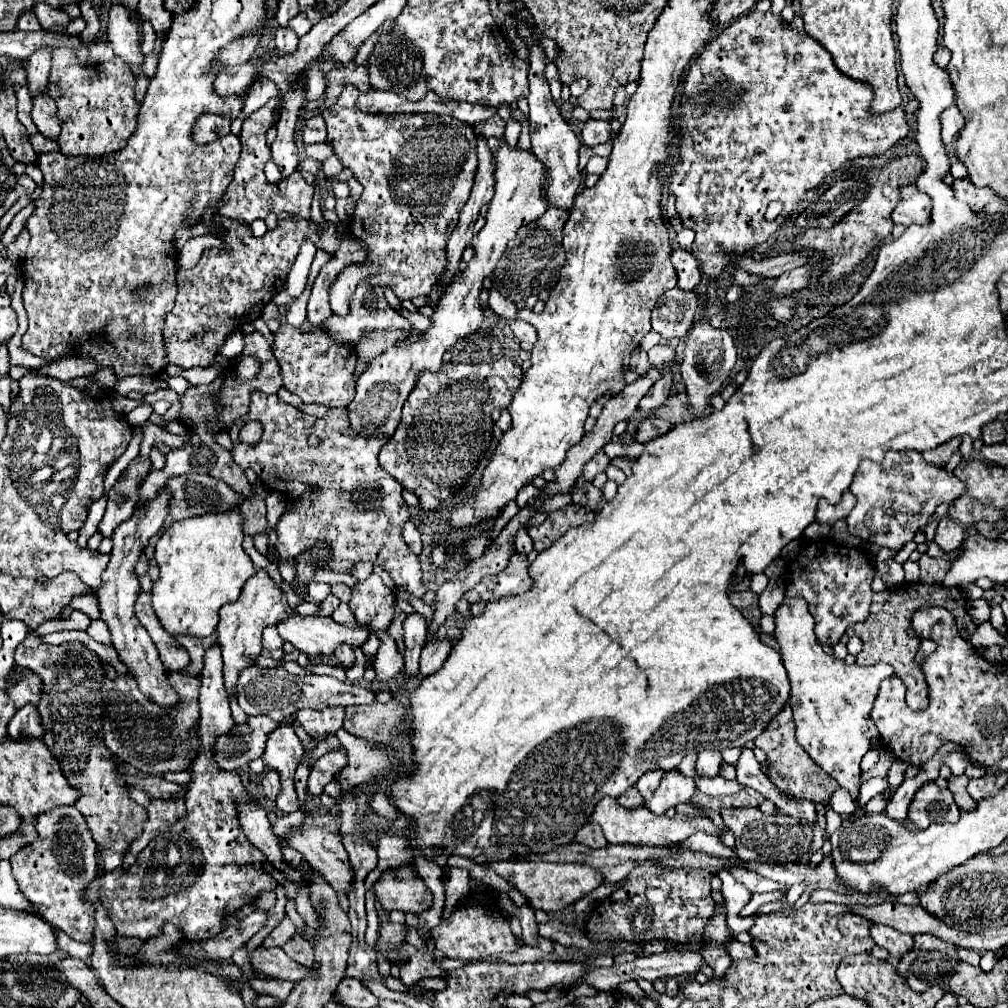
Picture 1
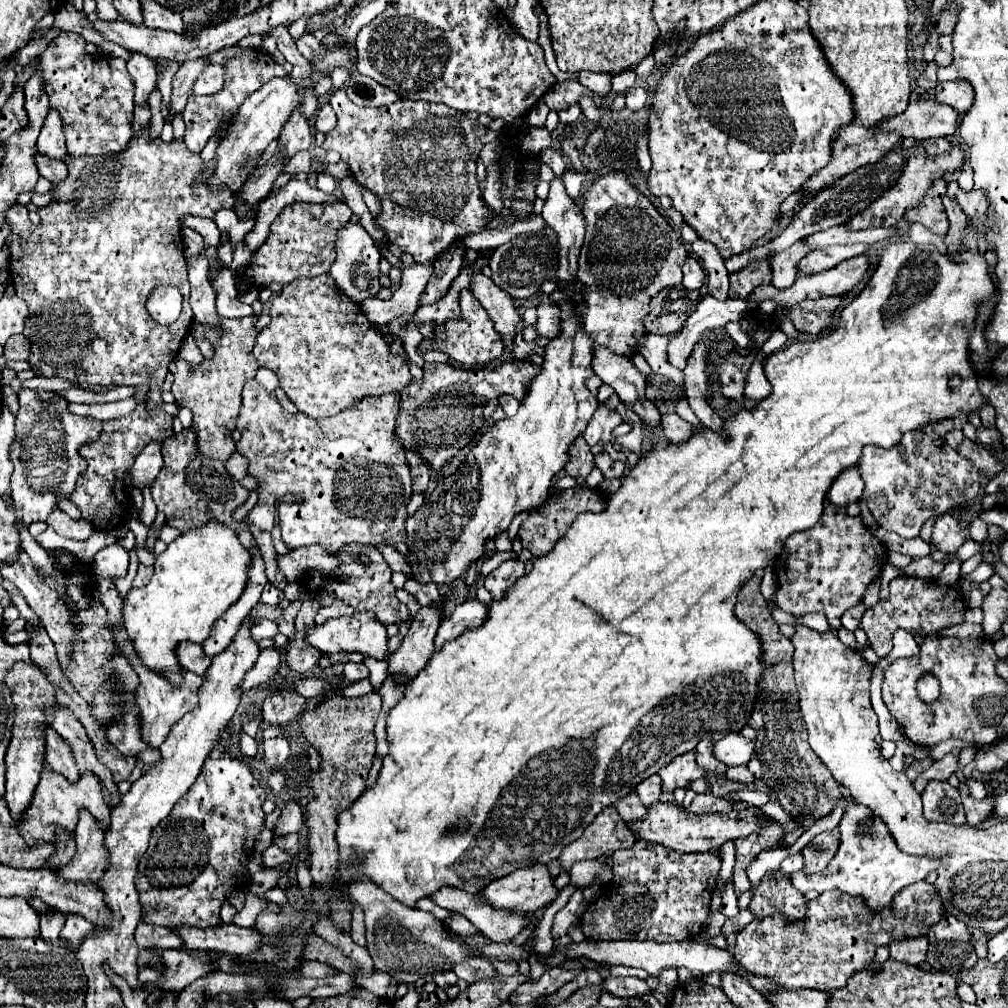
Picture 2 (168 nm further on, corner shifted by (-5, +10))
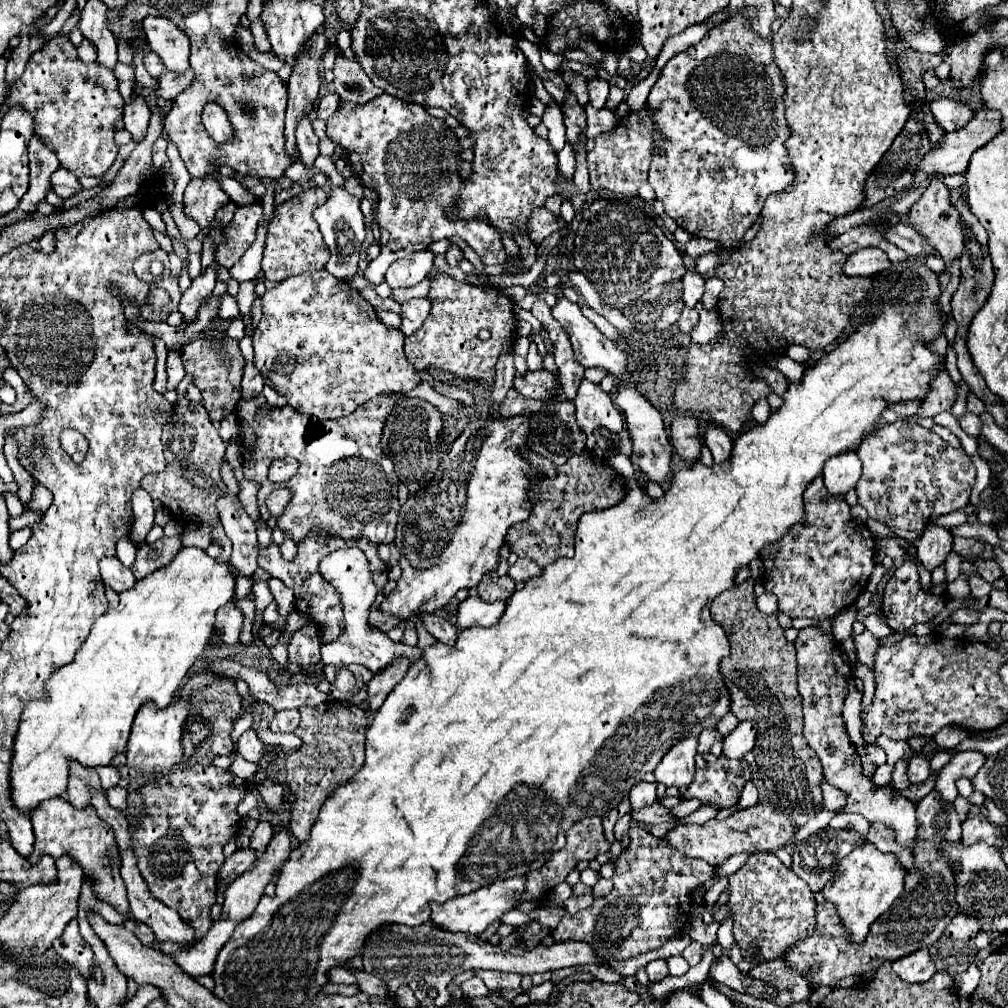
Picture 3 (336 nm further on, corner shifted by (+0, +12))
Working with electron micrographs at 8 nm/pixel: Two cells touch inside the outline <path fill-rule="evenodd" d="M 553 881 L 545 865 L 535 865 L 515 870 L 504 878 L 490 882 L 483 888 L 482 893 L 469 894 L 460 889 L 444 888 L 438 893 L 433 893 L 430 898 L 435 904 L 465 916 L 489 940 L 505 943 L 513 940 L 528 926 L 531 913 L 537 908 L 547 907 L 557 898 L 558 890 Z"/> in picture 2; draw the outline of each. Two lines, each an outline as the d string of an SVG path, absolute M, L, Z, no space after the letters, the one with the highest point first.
M535 865L490 882L483 888L482 898L497 910L531 914L557 898L553 881L545 865Z
M444 888L430 897L435 904L459 912L493 942L510 942L530 923L530 913L497 910L484 902L482 893L469 894L460 889Z

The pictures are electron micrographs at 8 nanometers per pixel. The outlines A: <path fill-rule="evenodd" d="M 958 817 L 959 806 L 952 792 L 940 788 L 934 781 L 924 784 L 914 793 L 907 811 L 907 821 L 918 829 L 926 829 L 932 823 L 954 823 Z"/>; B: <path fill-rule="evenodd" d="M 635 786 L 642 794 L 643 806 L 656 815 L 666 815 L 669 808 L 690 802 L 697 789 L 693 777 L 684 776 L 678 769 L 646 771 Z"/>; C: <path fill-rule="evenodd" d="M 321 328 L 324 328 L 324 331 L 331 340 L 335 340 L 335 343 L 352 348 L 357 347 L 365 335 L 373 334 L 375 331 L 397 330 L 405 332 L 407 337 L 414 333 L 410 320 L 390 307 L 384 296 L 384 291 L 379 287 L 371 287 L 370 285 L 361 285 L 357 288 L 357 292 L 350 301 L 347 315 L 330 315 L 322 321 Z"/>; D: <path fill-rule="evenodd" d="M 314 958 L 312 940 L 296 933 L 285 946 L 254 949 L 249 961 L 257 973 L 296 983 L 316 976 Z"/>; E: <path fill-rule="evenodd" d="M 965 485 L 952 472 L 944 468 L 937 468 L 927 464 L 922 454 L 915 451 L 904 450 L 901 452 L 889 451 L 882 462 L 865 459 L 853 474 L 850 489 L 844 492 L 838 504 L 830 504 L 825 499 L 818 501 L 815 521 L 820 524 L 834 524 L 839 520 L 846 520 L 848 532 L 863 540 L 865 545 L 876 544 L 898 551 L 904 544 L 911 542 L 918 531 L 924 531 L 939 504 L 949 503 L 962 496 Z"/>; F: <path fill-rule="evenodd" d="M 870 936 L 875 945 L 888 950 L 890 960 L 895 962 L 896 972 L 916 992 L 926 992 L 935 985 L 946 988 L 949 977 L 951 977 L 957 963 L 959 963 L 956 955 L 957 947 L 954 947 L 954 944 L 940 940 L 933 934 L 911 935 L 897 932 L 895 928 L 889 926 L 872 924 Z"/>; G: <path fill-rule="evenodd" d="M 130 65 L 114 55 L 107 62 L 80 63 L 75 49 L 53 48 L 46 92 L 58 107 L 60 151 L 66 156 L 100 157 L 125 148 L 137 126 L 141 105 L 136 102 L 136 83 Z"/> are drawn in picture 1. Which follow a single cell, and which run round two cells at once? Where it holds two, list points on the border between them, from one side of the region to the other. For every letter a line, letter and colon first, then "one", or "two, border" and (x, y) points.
A: one
B: two, border (665, 771), (652, 794), (647, 800), (643, 801)
C: one
D: two, border (280, 947), (295, 961), (313, 967)
E: two, border (849, 489), (856, 501), (845, 519)
F: two, border (913, 935), (911, 948), (895, 962)
G: one

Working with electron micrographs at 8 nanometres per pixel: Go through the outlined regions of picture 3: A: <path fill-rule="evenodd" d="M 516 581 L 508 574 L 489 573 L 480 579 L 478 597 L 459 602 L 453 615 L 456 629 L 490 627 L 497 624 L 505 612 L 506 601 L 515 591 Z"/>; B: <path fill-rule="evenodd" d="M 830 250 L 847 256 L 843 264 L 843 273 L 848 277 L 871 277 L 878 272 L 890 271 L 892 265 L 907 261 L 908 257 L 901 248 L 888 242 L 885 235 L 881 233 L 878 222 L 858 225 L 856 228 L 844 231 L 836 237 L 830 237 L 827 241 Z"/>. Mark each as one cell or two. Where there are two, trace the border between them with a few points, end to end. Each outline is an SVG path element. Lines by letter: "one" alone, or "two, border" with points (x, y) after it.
A: two, border (478, 597), (490, 602), (496, 600), (505, 601)
B: two, border (847, 256), (857, 249), (872, 246), (879, 248), (892, 264)

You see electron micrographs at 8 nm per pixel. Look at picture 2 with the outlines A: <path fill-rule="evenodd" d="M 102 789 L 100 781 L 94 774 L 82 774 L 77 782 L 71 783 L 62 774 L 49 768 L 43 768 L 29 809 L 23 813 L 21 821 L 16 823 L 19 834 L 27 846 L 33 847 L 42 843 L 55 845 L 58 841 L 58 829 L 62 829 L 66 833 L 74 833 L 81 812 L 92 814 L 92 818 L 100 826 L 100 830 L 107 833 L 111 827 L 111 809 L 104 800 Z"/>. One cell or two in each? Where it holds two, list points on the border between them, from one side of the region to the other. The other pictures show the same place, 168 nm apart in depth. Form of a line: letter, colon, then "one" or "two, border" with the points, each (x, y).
A: one

